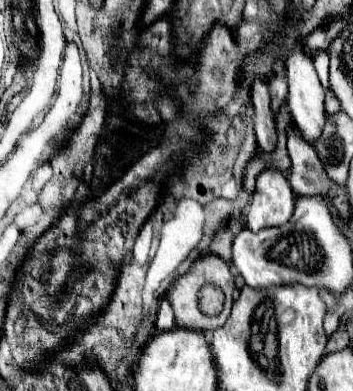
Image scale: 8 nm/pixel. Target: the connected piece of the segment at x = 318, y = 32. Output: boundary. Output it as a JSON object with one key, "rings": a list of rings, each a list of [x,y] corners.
{"rings":[[[323,27],[315,29],[315,31],[307,37],[307,41],[305,41],[305,49],[307,49],[309,53],[315,53],[317,49],[327,49],[327,47],[329,47],[329,41],[327,41],[327,37],[325,37],[325,29],[323,29]]]}

